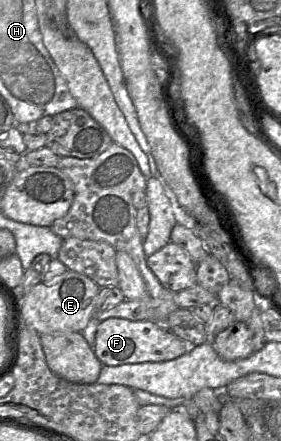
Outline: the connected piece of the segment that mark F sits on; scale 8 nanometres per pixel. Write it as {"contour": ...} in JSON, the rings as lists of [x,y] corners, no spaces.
{"contour":[[[108,318],[98,325],[94,354],[104,366],[120,366],[144,362],[164,362],[184,355],[190,346],[168,330],[164,324],[154,321],[130,321],[124,318]]]}

